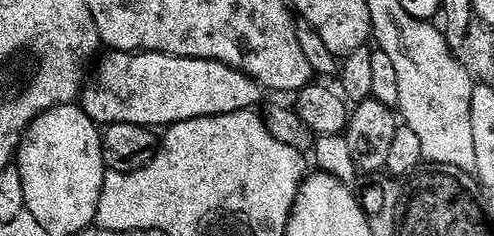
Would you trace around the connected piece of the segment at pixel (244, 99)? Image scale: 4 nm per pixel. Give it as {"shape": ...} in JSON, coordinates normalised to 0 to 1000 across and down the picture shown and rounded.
{"shape":[[[219,216],[190,275],[164,394],[168,475],[192,521],[285,530],[330,542],[366,513],[403,496],[451,492],[464,479],[506,470],[520,445],[534,377],[508,322],[447,267],[443,254],[383,250],[377,237],[342,237],[330,225],[265,225]]]}

